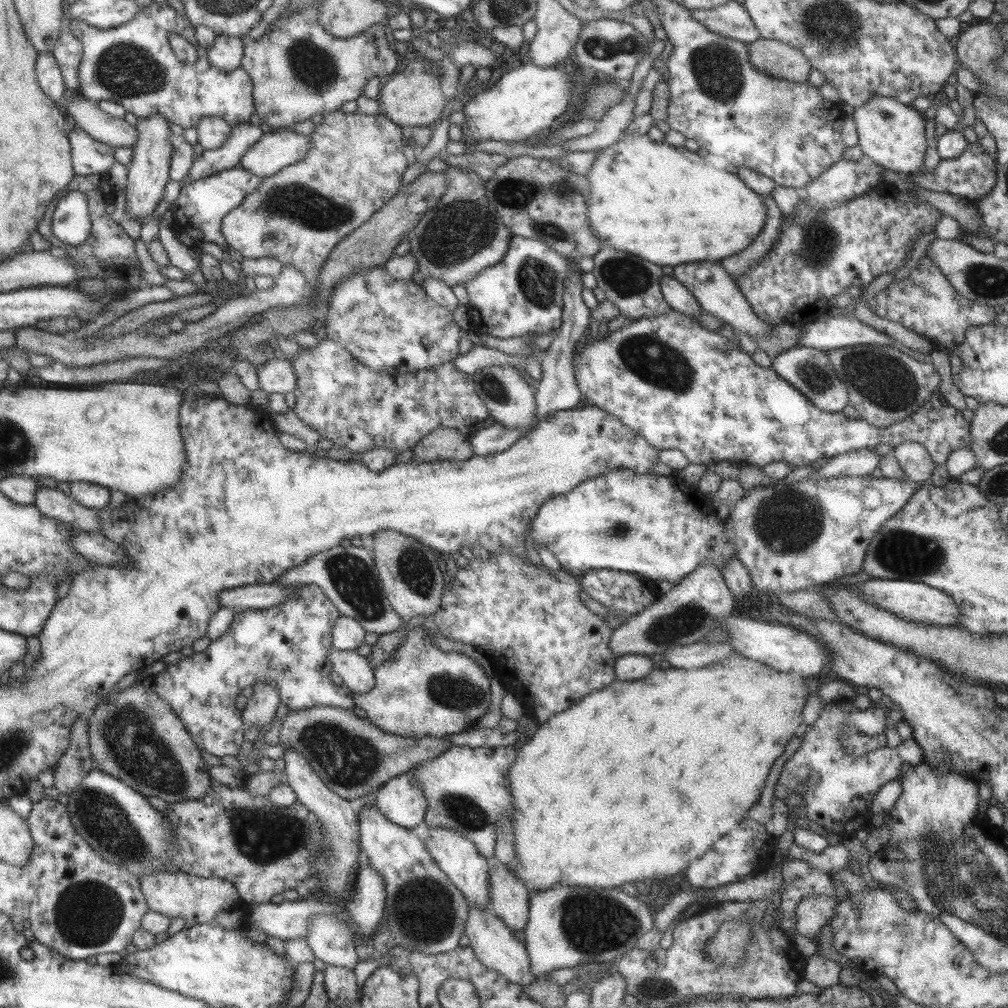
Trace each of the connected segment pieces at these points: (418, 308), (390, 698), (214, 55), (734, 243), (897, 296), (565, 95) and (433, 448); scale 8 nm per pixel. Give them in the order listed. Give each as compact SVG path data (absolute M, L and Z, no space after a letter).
M383 266L342 279L332 290L319 335L341 344L360 365L390 376L453 362L464 336L450 310L427 296L412 279L393 279Z
M416 627L410 631L406 642L384 663L371 670L375 676L374 687L366 696L356 696L361 714L376 727L405 738L420 739L426 736L446 737L474 728L480 718L489 711L490 679L485 670L468 656L458 651L444 652L437 646L428 646L425 636L428 630Z
M218 35L207 55L211 64L216 68L232 72L241 66L244 47L243 38Z
M624 134L612 146L601 149L587 177L591 184L588 216L594 236L603 245L636 254L662 267L720 262L750 246L766 225L768 207L763 195L746 186L740 177L726 170L716 170L685 146L655 142L647 134Z
M928 257L919 260L910 276L888 285L884 291L878 292L866 302L868 308L878 316L900 322L908 330L936 342L936 348L942 348L947 352L963 341L971 326L994 323L997 316L994 307L980 305L958 295L940 268Z
M526 63L505 73L490 88L465 100L461 110L465 116L465 123L461 126L462 140L500 140L510 143L544 137L554 126L554 120L570 108L570 98L577 97L572 95L572 82L562 68L540 68Z
M438 428L427 434L413 446L413 460L418 462L438 462L439 460L465 461L473 457L470 435L461 434L454 428Z

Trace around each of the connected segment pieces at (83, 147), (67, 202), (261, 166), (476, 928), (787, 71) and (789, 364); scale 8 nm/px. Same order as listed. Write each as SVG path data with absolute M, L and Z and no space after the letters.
M78 123L68 128L76 175L107 174L115 163L115 147L91 137Z
M79 190L69 191L56 204L51 224L58 240L72 246L83 244L92 230L87 196Z
M288 128L274 129L271 133L263 133L258 142L243 152L238 165L261 179L266 178L302 160L310 145L309 135Z
M469 904L467 919L463 927L476 958L483 962L484 966L497 970L508 979L508 982L521 986L532 984L535 981L529 969L530 959L527 948L514 937L511 928L489 907L479 909L478 907L470 907Z
M760 38L749 44L751 63L762 72L797 83L808 82L813 69L801 50L774 39Z
M798 346L782 351L773 360L774 371L796 387L798 392L801 392L810 399L810 402L820 408L820 410L828 412L843 412L846 405L849 404L849 392L846 385L837 378L830 357L826 351L810 348L808 346Z

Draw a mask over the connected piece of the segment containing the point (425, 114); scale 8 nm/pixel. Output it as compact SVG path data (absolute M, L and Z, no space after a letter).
M420 56L412 58L402 72L394 73L383 80L378 95L382 112L406 130L424 125L435 125L435 120L439 120L448 101L440 87L442 75L442 70L432 61Z

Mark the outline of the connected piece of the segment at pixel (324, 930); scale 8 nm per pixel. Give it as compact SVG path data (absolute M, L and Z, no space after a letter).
M319 914L310 923L305 936L308 946L313 950L315 957L322 960L327 966L343 966L353 970L357 961L361 959L361 949L353 939L352 932L345 922L342 922L335 914Z

